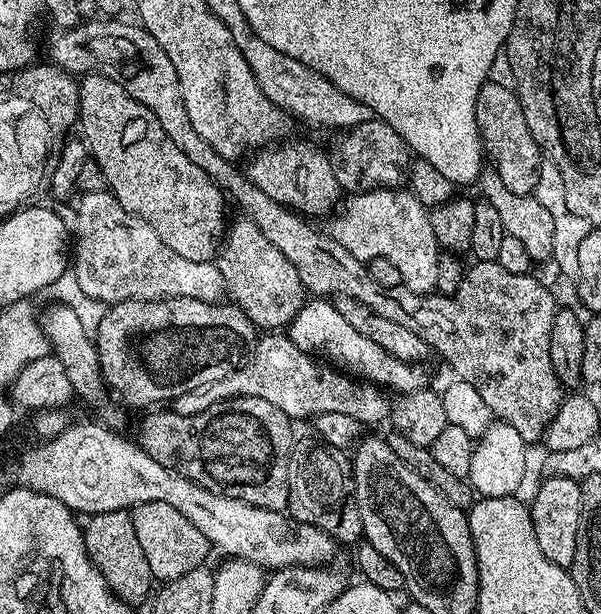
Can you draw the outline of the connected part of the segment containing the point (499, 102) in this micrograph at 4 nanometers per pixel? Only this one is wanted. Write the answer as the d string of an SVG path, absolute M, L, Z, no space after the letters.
M488 80L475 99L475 119L477 130L481 133L481 144L484 152L496 169L499 179L503 179L503 187L507 191L515 191L515 195L530 195L539 183L539 171L543 154L540 145L531 135L531 127L527 127L527 119L523 119L523 107L516 92L508 85L500 85Z

